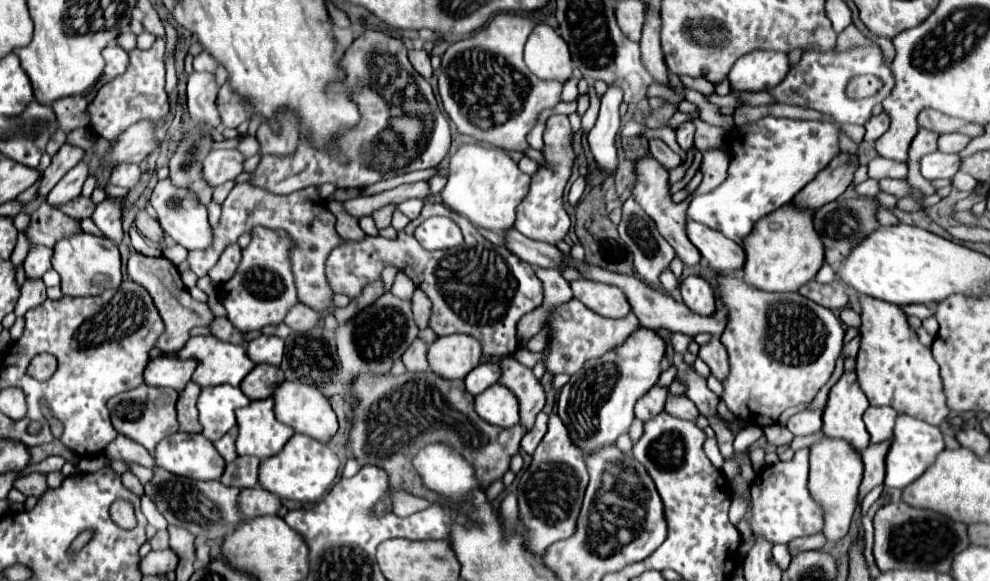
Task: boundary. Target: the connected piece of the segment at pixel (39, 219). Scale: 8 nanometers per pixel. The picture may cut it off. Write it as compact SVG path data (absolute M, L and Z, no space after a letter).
M43 202L31 214L31 224L27 228L31 244L45 244L49 248L53 248L59 240L73 236L75 232L81 232L79 220L51 208L47 202Z

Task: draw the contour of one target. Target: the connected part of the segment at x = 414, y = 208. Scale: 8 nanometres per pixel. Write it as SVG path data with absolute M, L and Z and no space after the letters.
M409 200L409 202L403 202L403 204L399 204L399 210L405 214L405 216L409 216L411 220L413 218L417 218L419 214L421 214L421 208L423 208L423 200Z

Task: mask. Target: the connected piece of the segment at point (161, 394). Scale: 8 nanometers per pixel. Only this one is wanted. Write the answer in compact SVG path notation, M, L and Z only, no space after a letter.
M141 384L129 392L121 392L113 396L107 402L111 422L115 430L141 446L145 446L151 454L155 452L155 446L177 432L177 414L175 414L175 402L177 402L177 392L171 388L153 388L147 384Z

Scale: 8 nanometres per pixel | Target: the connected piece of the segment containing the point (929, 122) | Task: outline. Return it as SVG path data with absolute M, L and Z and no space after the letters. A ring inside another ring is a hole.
M923 110L917 116L917 124L919 124L919 128L925 128L925 130L931 130L937 134L947 134L947 132L957 132L961 126L965 126L969 122L965 122L961 118L949 118L935 110Z

